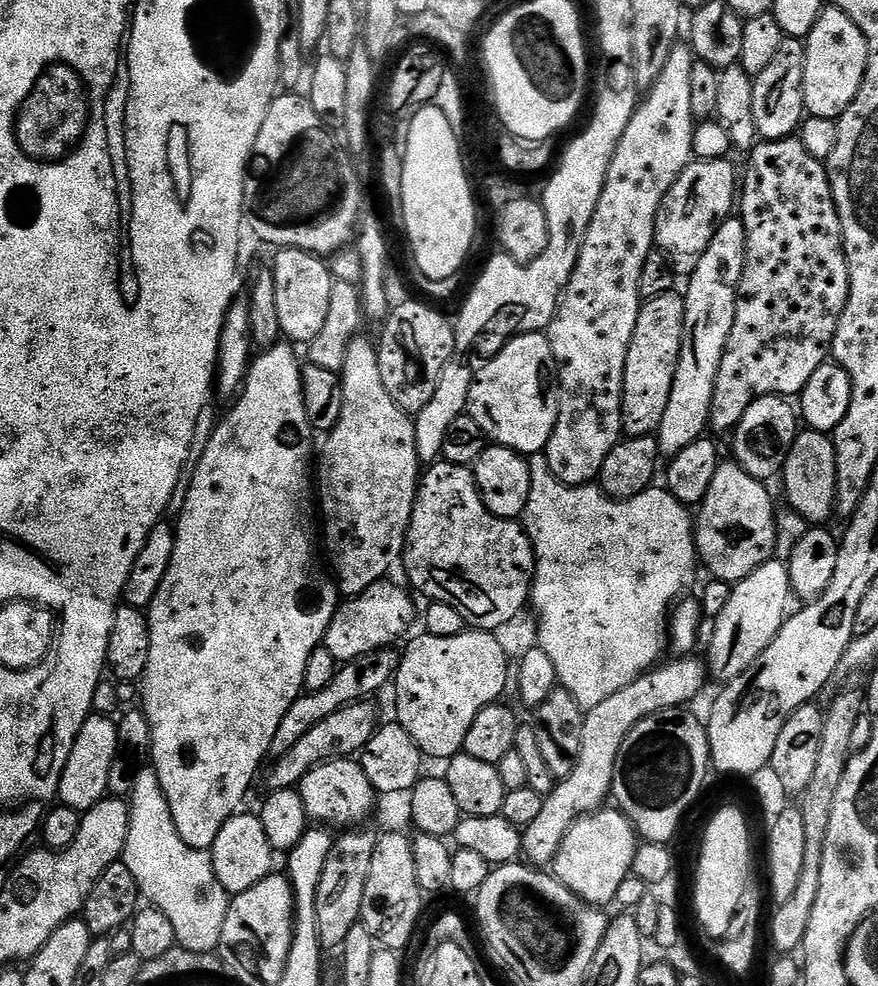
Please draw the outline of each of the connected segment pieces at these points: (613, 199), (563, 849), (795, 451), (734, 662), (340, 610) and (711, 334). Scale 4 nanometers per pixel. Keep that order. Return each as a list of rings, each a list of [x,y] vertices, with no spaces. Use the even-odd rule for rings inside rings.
[[[684,42],[676,43],[670,50],[665,65],[662,66],[661,73],[658,74],[658,78],[653,82],[652,87],[643,93],[642,99],[636,105],[636,109],[632,111],[630,122],[626,126],[626,130],[622,130],[622,138],[614,150],[614,158],[608,167],[608,173],[602,186],[602,194],[598,198],[598,206],[594,210],[594,218],[590,218],[590,226],[586,230],[584,241],[580,247],[578,262],[570,274],[568,285],[564,287],[564,293],[560,295],[560,301],[556,307],[554,318],[549,322],[546,329],[546,335],[550,342],[550,350],[552,351],[554,372],[558,377],[556,425],[554,426],[554,434],[550,434],[550,442],[546,449],[546,455],[548,458],[548,468],[556,475],[556,479],[562,481],[564,484],[575,486],[578,484],[593,483],[599,477],[600,471],[602,470],[602,462],[606,462],[606,454],[610,454],[610,450],[614,450],[614,446],[620,443],[622,439],[622,433],[624,431],[624,423],[622,422],[622,394],[624,393],[626,354],[630,350],[630,338],[634,338],[634,326],[638,322],[638,314],[640,313],[642,303],[640,291],[638,290],[638,277],[642,274],[642,262],[646,262],[648,255],[654,251],[656,215],[660,209],[662,198],[666,198],[670,186],[674,186],[674,182],[680,177],[682,170],[693,163],[694,160],[694,153],[692,151],[694,121],[692,111],[690,110],[690,74],[693,72],[696,63],[698,61],[693,56],[691,47]]]
[[[601,806],[594,812],[585,812],[572,823],[550,868],[579,900],[605,906],[622,892],[637,847],[638,833],[623,812],[615,806]]]
[[[804,430],[797,435],[788,460],[784,463],[782,481],[784,496],[788,504],[800,516],[812,520],[813,525],[820,526],[824,519],[833,515],[836,506],[836,448],[832,445],[831,435]]]
[[[783,559],[767,560],[755,568],[746,578],[731,585],[732,593],[726,598],[722,614],[714,617],[712,637],[708,640],[706,672],[719,682],[738,678],[774,642],[778,630],[784,625],[788,608],[788,596],[793,595],[787,563]]]
[[[391,579],[371,584],[360,596],[353,596],[337,607],[334,618],[326,630],[322,647],[336,662],[347,662],[362,654],[377,652],[379,648],[395,645],[395,640],[408,628],[412,620],[412,600],[407,587],[391,584]]]
[[[729,218],[714,234],[702,262],[687,277],[688,292],[684,298],[684,333],[680,343],[680,357],[674,374],[674,386],[670,390],[670,402],[666,402],[666,414],[662,414],[660,427],[654,435],[660,446],[660,456],[678,455],[690,442],[701,439],[709,427],[708,415],[714,394],[714,382],[730,338],[730,326],[736,309],[736,287],[744,269],[744,223]],[[705,428],[705,432],[704,432]]]

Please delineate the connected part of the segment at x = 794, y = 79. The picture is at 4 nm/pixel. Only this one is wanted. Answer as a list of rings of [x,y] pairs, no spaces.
[[[785,38],[770,66],[752,81],[753,116],[757,137],[765,140],[787,140],[799,129],[806,116],[804,107],[804,45],[799,39]]]

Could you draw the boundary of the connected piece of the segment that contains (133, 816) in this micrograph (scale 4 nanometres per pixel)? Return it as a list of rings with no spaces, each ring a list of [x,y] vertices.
[[[145,766],[137,774],[136,781],[134,778],[130,784],[128,833],[122,863],[130,874],[134,874],[141,897],[170,918],[170,926],[174,926],[174,938],[179,947],[195,952],[217,951],[230,893],[221,886],[214,874],[211,851],[191,848],[182,842],[172,821],[166,794],[162,794],[156,769],[151,766]]]

